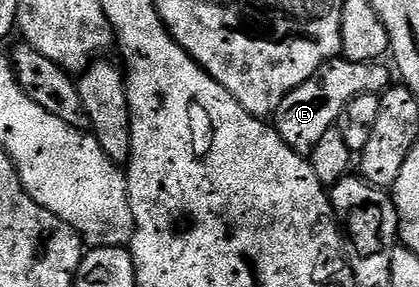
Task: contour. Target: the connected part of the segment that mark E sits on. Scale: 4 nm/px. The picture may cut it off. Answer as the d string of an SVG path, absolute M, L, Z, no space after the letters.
M339 56L333 62L321 66L313 76L304 80L304 84L300 84L300 88L288 92L288 96L280 100L278 109L272 115L272 125L284 140L284 144L288 144L288 148L300 155L309 156L316 140L320 140L320 136L332 129L345 114L348 102L361 94L381 95L382 91L390 89L392 70L389 65L382 65L386 64L381 61L353 62Z

